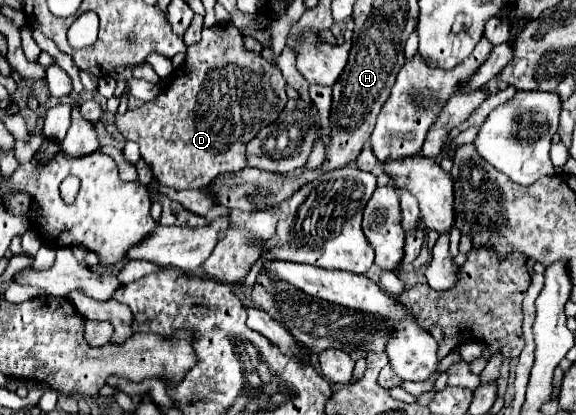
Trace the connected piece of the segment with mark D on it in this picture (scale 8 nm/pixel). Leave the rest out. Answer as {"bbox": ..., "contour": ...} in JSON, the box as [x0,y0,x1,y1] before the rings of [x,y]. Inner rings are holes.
{"bbox":[117,22,287,190],"contour":[[[227,22],[227,24],[217,24],[217,26],[213,26],[213,28],[203,28],[203,38],[201,38],[201,42],[197,42],[197,44],[193,44],[193,46],[187,48],[187,52],[185,52],[185,64],[181,66],[181,70],[179,70],[177,74],[173,74],[171,84],[169,84],[155,100],[145,102],[141,108],[127,110],[123,116],[117,114],[117,126],[119,126],[121,134],[123,134],[127,140],[133,140],[133,142],[139,144],[139,148],[141,148],[141,158],[143,158],[147,164],[151,164],[153,176],[155,176],[159,182],[163,182],[165,186],[179,188],[179,190],[181,190],[181,188],[203,188],[203,186],[209,186],[209,184],[211,184],[217,176],[221,176],[221,174],[233,174],[233,172],[239,172],[239,170],[243,170],[243,168],[247,168],[247,160],[245,160],[247,142],[251,142],[251,138],[255,138],[255,134],[259,134],[261,128],[265,128],[265,126],[269,126],[271,122],[275,122],[277,116],[283,112],[285,104],[287,104],[287,94],[285,94],[285,80],[283,80],[283,76],[281,76],[281,70],[279,70],[275,64],[267,62],[263,56],[245,50],[245,48],[243,48],[243,36],[241,36],[241,32],[239,32],[231,22]]]}

